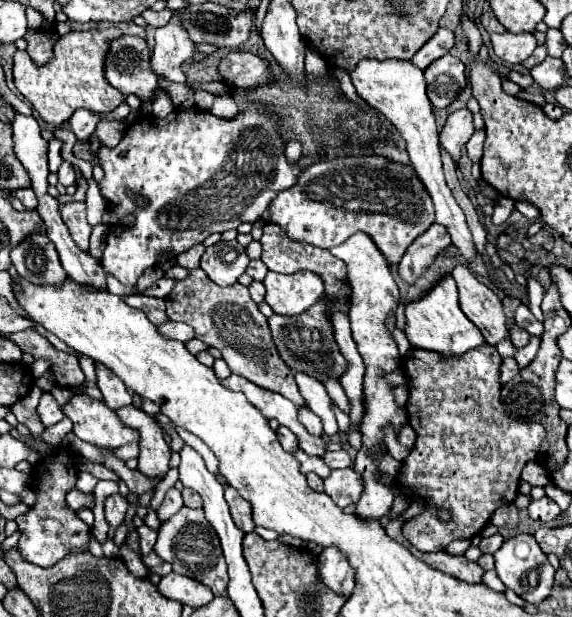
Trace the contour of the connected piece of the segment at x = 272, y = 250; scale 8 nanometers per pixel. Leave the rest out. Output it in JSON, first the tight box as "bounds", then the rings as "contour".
{"bounds":[260,224,350,304],"contour":[[[264,224],[264,234],[260,238],[260,244],[262,244],[262,262],[268,266],[268,270],[282,272],[282,274],[294,274],[298,270],[312,270],[318,276],[322,276],[328,296],[340,296],[342,302],[346,304],[350,296],[350,286],[346,282],[346,264],[338,260],[336,256],[332,256],[328,250],[316,248],[304,242],[294,242],[286,234],[282,234],[274,224]]]}

